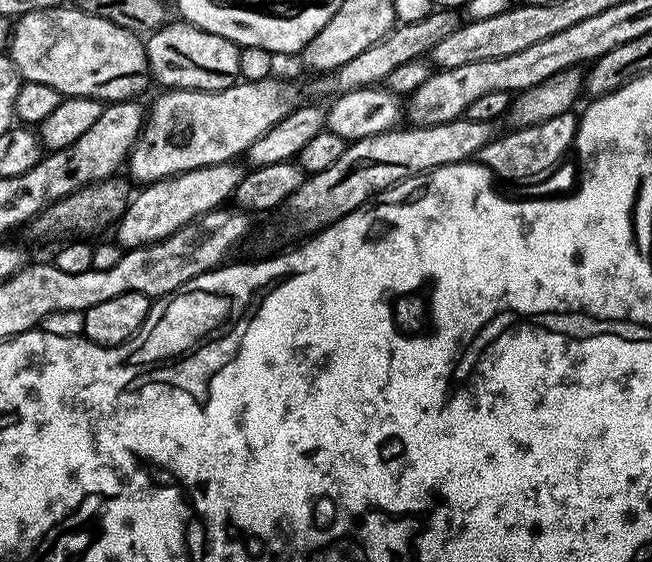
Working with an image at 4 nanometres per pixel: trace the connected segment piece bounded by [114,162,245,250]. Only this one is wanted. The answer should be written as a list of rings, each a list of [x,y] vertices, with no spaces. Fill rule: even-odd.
[[[236,162],[211,164],[143,185],[139,189],[141,192],[137,196],[135,193],[129,199],[127,210],[115,225],[115,243],[124,250],[147,248],[150,244],[158,244],[165,240],[197,216],[217,211],[223,205],[220,204],[223,200],[231,201],[236,195],[238,182],[245,173],[245,169],[239,168],[238,165]]]

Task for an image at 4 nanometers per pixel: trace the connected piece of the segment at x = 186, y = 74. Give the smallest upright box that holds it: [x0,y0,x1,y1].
[146,22,240,94]

